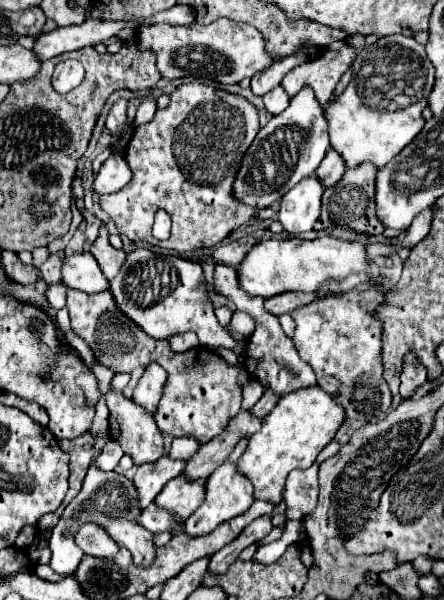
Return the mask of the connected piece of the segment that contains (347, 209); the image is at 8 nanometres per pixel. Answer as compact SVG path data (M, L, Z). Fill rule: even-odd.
M359 164L357 168L347 170L345 176L333 188L325 188L323 210L315 224L315 230L331 228L331 224L341 224L341 226L347 224L357 232L381 234L385 226L381 226L381 220L377 220L377 214L375 214L375 174L377 174L377 168L373 164Z

